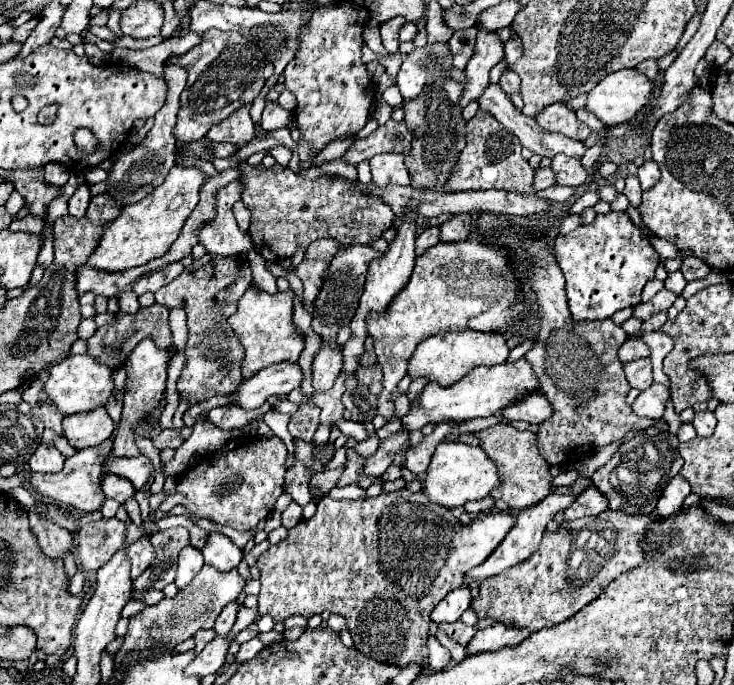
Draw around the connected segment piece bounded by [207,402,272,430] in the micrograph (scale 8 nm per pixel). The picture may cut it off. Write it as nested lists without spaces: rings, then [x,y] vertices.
[[[265,402],[261,407],[255,410],[245,410],[245,408],[237,408],[237,406],[223,406],[223,408],[213,408],[207,418],[217,424],[223,430],[233,430],[233,428],[245,428],[249,426],[253,420],[257,420],[261,414],[272,409],[272,406]]]

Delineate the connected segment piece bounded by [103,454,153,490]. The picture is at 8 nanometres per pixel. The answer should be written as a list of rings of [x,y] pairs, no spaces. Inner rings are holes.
[[[107,454],[103,460],[103,470],[113,472],[117,476],[123,476],[127,480],[131,480],[131,484],[141,490],[143,484],[149,480],[149,474],[153,470],[153,464],[149,458],[145,456],[137,456],[137,458],[123,458],[123,456],[113,456]]]

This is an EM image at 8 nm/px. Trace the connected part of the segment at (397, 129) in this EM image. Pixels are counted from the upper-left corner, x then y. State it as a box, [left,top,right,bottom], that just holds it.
[343,120,413,166]

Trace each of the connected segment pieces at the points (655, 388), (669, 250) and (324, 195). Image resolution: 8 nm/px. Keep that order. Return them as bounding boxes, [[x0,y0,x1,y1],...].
[[633,382,669,418],[651,238,681,258],[241,162,393,262]]

